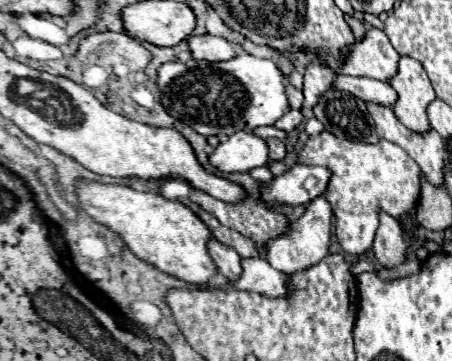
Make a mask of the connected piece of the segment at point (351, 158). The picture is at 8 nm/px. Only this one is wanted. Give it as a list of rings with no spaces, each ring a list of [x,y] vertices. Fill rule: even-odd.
[[[322,131],[320,135],[306,141],[298,159],[304,165],[324,165],[332,171],[332,179],[324,197],[332,205],[336,217],[336,235],[346,253],[362,255],[372,249],[374,233],[378,229],[378,209],[384,209],[398,219],[418,201],[418,165],[396,143],[386,139],[368,145],[356,141],[340,141],[332,133]]]

